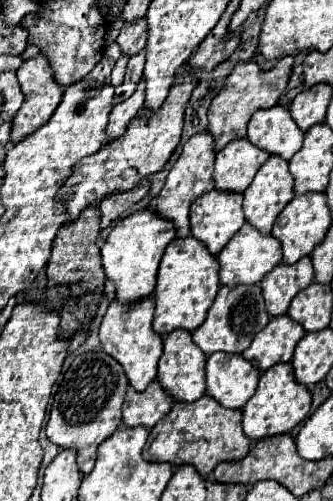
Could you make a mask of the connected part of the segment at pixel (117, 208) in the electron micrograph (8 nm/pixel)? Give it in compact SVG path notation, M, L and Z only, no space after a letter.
M141 180L135 188L121 194L111 194L109 198L105 198L97 206L97 210L101 212L101 226L107 228L115 220L119 220L121 214L127 212L135 202L139 202L147 192L149 192L149 180Z

